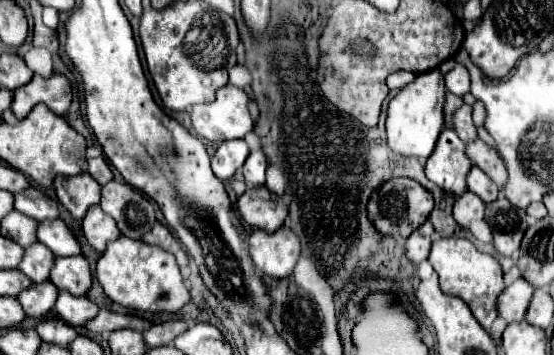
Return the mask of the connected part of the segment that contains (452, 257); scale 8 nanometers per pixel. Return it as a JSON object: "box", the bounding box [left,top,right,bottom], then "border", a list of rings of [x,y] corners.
{"box":[429,237,505,331],"border":[[[459,237],[435,239],[429,261],[439,275],[441,291],[447,295],[461,297],[469,305],[473,317],[489,331],[493,321],[497,319],[497,297],[505,289],[503,271],[501,271],[499,261],[491,255],[479,253],[469,239],[459,239]]]}

